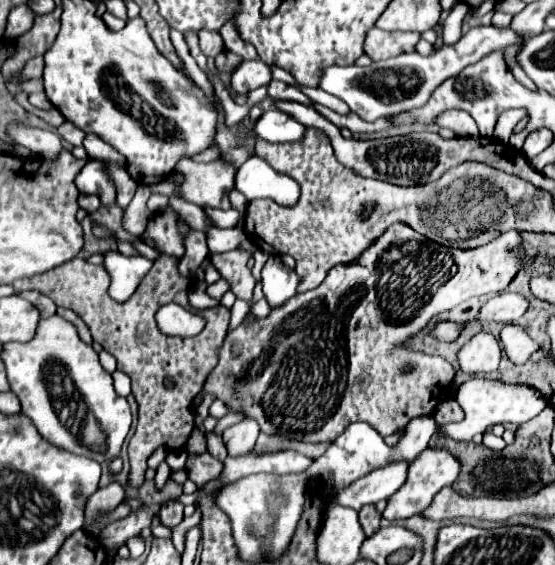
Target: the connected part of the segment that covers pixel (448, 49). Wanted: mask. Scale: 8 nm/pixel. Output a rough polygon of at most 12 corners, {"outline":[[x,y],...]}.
{"outline":[[469,30],[431,56],[325,68],[319,88],[363,120],[425,106],[433,90],[521,38]]}

